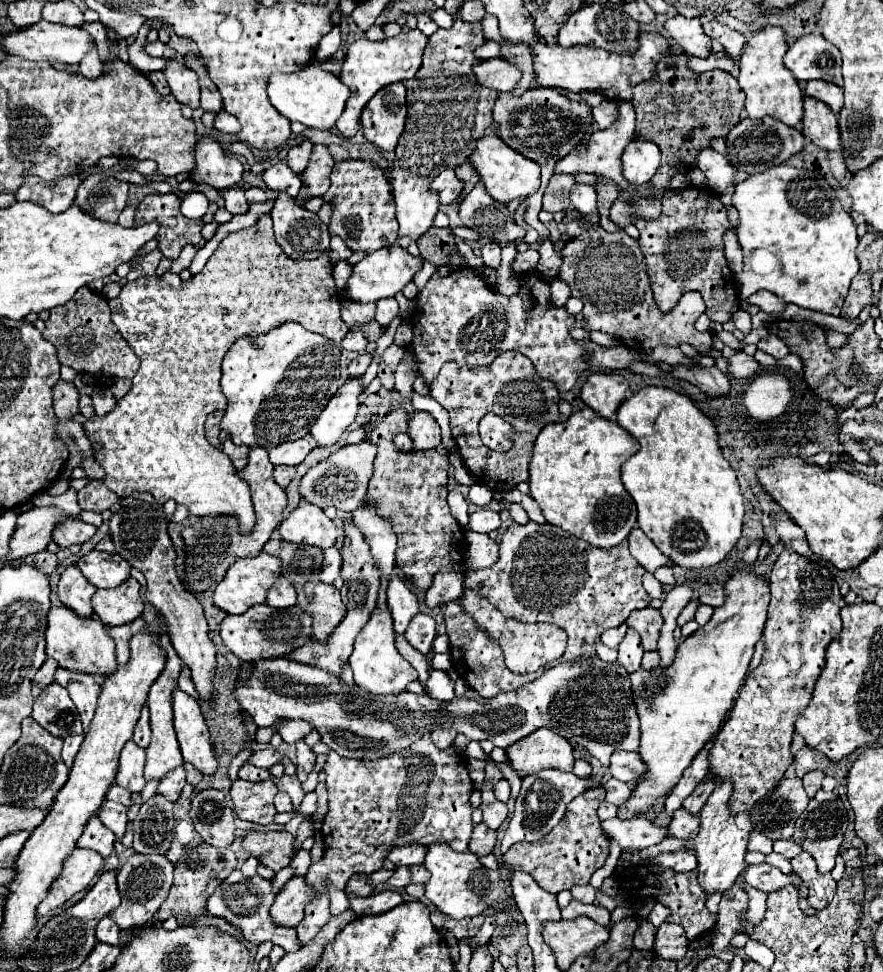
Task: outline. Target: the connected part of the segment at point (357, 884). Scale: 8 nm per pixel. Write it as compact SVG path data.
M353 875L353 879L349 879L349 883L347 883L345 889L351 891L351 893L355 893L355 895L359 895L359 897L367 897L373 891L373 887L365 881L365 875Z

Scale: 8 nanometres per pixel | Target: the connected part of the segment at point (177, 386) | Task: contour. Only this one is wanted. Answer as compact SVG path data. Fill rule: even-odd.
M261 215L255 225L229 233L209 257L203 271L193 275L189 281L181 281L179 275L171 271L165 271L161 277L145 275L135 281L127 281L121 293L115 299L109 299L111 319L141 359L141 367L133 377L133 385L127 395L117 399L115 407L107 415L93 415L93 419L83 423L91 445L99 445L95 459L105 471L103 483L107 489L115 491L119 497L127 497L135 491L149 491L157 503L173 499L179 505L185 505L195 517L235 517L239 533L243 535L249 535L255 529L249 483L239 477L231 459L205 439L203 423L209 413L223 409L227 403L219 389L221 361L237 339L257 337L287 321L297 321L307 331L325 335L337 347L341 345L349 327L341 319L341 299L333 279L333 261L329 253L331 251L321 251L317 259L287 257L275 241L271 217Z

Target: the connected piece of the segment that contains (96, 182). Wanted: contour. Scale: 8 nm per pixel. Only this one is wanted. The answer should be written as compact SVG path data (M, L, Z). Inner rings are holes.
M89 175L77 191L75 203L89 215L105 221L117 221L127 205L127 183L107 175Z

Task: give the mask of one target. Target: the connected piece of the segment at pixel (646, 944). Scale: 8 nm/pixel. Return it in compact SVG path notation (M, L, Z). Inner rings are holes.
M643 919L639 929L635 931L635 937L633 937L635 949L651 949L653 939L655 939L655 925L649 919Z

